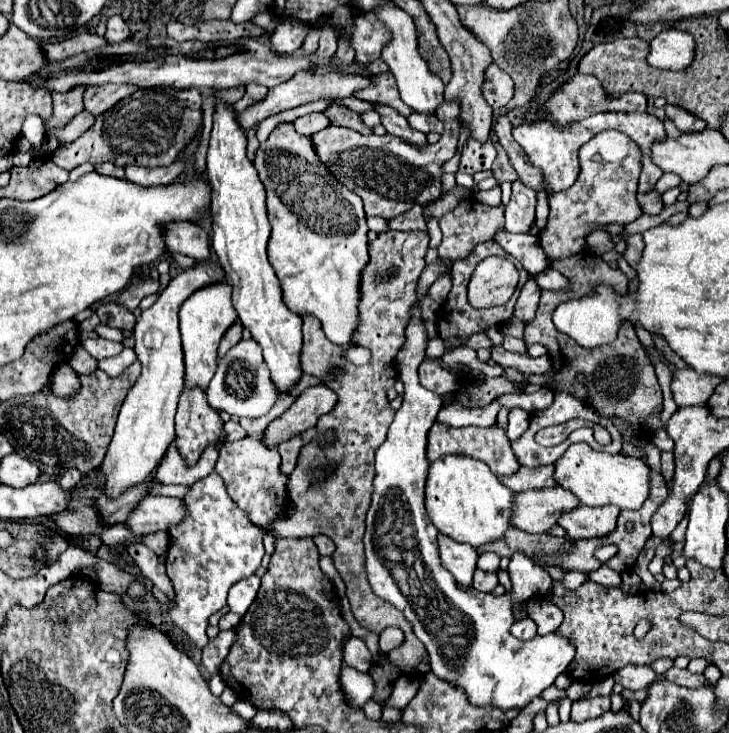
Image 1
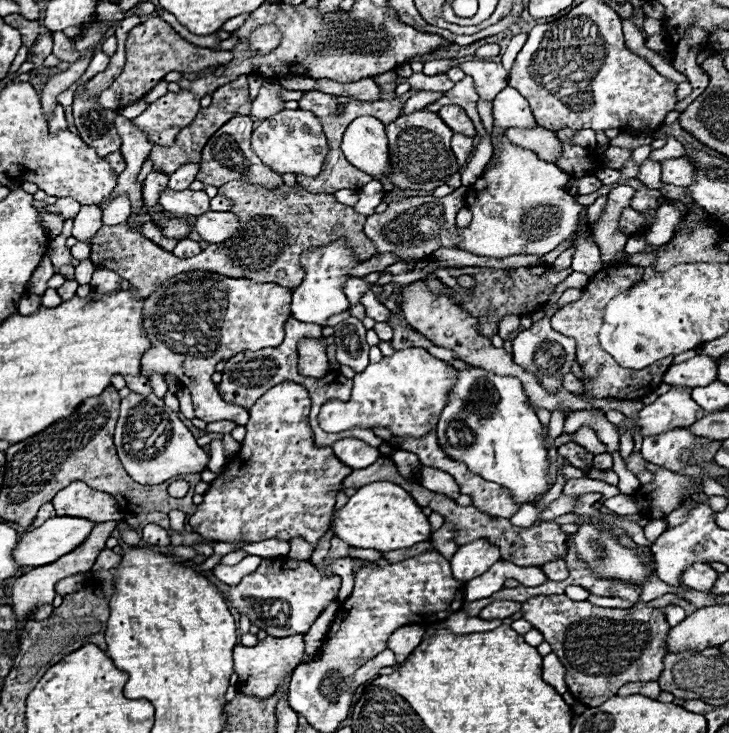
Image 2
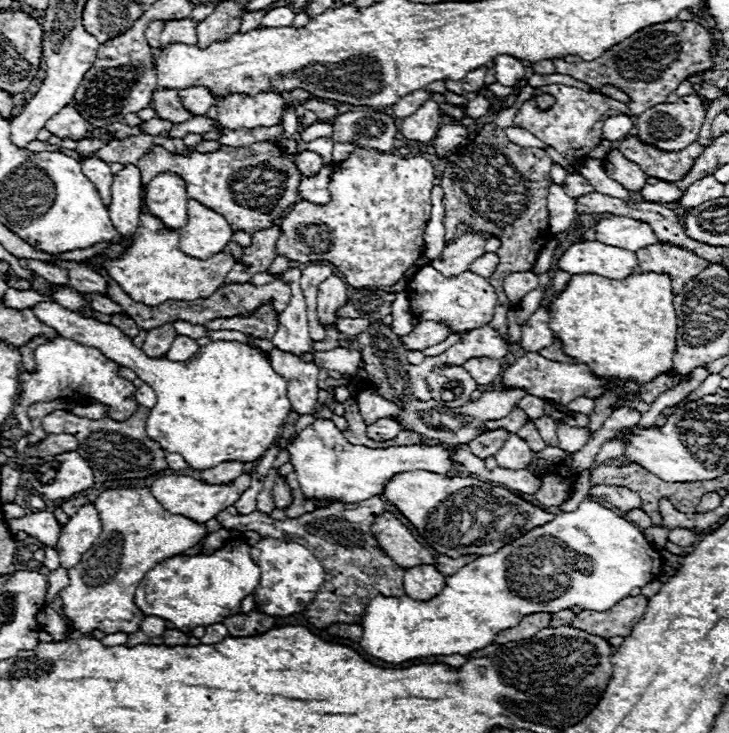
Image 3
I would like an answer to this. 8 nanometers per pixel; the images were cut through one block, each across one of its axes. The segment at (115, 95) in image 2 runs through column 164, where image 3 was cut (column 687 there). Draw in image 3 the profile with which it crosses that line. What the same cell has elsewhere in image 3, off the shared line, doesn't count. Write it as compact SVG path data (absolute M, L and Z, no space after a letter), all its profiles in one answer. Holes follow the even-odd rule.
M664 22L654 24L652 28L644 28L636 32L636 36L630 36L628 40L616 44L616 48L610 48L604 52L604 56L596 60L580 60L578 56L566 56L556 58L554 66L558 74L568 74L576 80L588 82L590 86L598 88L602 84L614 84L616 88L624 90L632 102L628 104L628 114L642 114L644 110L664 104L666 96L676 90L676 86L686 80L686 76L704 72L712 68L712 56L708 54L712 46L710 32L696 24L696 22Z

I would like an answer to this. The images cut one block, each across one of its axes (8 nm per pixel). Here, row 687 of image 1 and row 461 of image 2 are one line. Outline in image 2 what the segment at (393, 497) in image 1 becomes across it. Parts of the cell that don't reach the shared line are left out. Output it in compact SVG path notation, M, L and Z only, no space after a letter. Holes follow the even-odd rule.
M480 368L458 372L458 382L448 394L448 406L440 414L436 436L442 452L448 458L456 462L464 462L470 468L470 472L482 476L484 480L506 486L512 494L512 500L518 504L524 502L532 504L538 496L546 494L552 486L552 478L548 474L548 450L544 446L544 428L536 412L530 408L528 396L524 394L520 382L512 376L496 376Z

